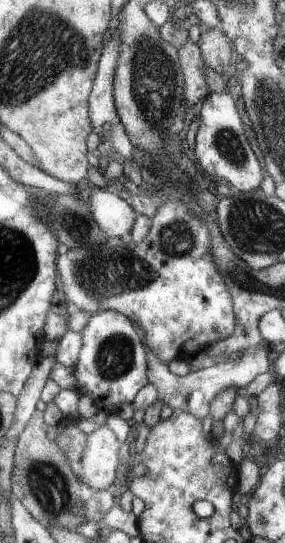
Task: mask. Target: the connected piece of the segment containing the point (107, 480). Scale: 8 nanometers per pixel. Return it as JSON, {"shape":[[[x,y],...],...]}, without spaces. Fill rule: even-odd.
{"shape":[[[106,425],[86,436],[85,450],[80,463],[83,483],[92,490],[110,487],[114,479],[114,459],[118,459],[118,447],[120,443]]]}

